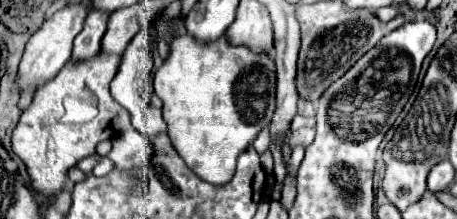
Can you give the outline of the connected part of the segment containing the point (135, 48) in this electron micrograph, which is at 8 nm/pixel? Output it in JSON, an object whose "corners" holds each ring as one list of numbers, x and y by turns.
{"corners":[[142,19,142,29,140,29,140,33,130,41,130,45,126,47,124,57,122,57,122,63,120,63,120,67,118,67,118,73,116,73,116,77,112,79,110,91,112,91,114,99,130,113,132,125,134,125,138,131,142,131,150,141,154,141,154,137,166,129,166,123,164,123,164,119,162,119,162,111,156,109,156,107,150,103,150,95,152,95,152,67,154,67,152,47,150,47,150,29,152,29,152,23,146,21,146,19]]}

